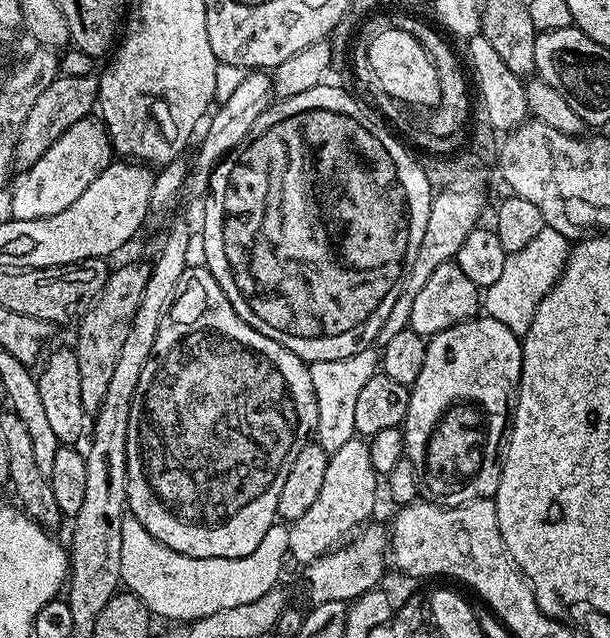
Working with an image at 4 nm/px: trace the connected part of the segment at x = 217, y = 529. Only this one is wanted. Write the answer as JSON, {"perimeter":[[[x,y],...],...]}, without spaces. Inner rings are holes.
{"perimeter":[[[205,266],[201,268],[187,268],[185,277],[181,282],[180,291],[170,305],[174,310],[174,316],[178,316],[178,324],[194,324],[190,328],[190,340],[166,360],[166,371],[161,371],[153,377],[154,385],[150,388],[150,393],[146,396],[146,420],[137,421],[136,440],[138,436],[138,448],[142,451],[142,464],[146,467],[146,480],[127,479],[126,482],[126,503],[129,511],[136,514],[136,518],[146,527],[148,534],[152,534],[161,544],[176,550],[180,554],[189,556],[219,556],[220,558],[240,558],[252,554],[256,546],[268,534],[270,527],[276,522],[278,516],[278,503],[280,502],[280,490],[284,490],[284,481],[288,474],[292,474],[292,464],[296,458],[305,450],[307,444],[311,443],[318,427],[318,400],[315,392],[315,377],[310,377],[307,361],[302,356],[290,352],[289,350],[274,350],[269,352],[269,348],[275,347],[272,338],[264,338],[252,326],[248,326],[238,317],[236,310],[232,310],[232,302],[220,290],[216,278]],[[150,488],[158,495],[158,500],[162,503],[162,508],[166,512],[154,512],[150,504],[146,504],[146,499],[150,496]],[[250,500],[260,500],[260,516],[256,514],[240,514],[244,504]]]}

